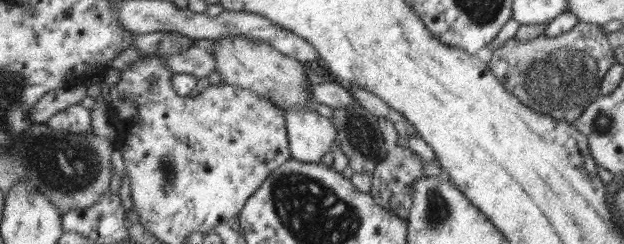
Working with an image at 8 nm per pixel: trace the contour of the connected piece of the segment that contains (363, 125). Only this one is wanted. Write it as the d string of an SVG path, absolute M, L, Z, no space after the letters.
M361 106L332 109L332 124L336 131L334 145L345 154L348 165L357 173L371 174L375 166L387 155L388 148L379 129L378 117Z

